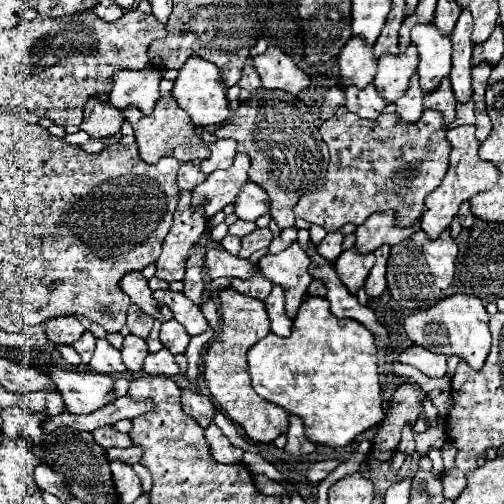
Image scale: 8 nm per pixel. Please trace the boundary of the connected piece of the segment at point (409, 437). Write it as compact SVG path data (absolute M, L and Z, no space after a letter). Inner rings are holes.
M406 424L402 428L402 440L398 444L398 450L400 452L406 452L406 454L412 454L414 452L414 446L416 446L416 442L414 442L414 430L412 430L410 424Z

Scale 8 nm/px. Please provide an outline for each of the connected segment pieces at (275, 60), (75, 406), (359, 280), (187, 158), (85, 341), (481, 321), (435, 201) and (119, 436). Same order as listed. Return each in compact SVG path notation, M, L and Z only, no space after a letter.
M268 48L264 54L258 54L254 58L254 66L262 78L264 88L286 90L296 96L308 90L314 82L310 74L296 66L296 62L278 48Z
M46 366L58 392L62 394L68 412L90 414L104 404L116 400L114 378L96 372L70 372L54 366Z
M350 248L350 250L344 250L336 262L334 262L334 268L336 268L336 274L340 278L340 282L352 292L356 294L356 290L366 282L366 276L374 264L374 254L360 254L356 252L356 248Z
M172 96L160 98L150 116L144 116L138 108L126 108L124 116L134 128L140 158L148 164L156 164L162 156L174 156L180 162L202 162L210 156L208 144L196 134L196 126L192 124L192 120L188 120L188 114L178 108Z
M84 332L84 334L80 336L80 340L76 340L76 342L72 344L74 350L82 356L82 362L84 362L84 364L88 364L90 358L92 358L92 354L94 354L94 342L96 342L96 338L92 336L92 332Z
M454 294L440 300L436 306L428 310L420 310L410 314L404 320L404 330L408 338L428 348L430 352L438 352L444 356L458 354L462 356L474 370L480 370L488 352L490 352L490 330L488 330L488 312L484 302L472 294Z
M458 126L450 128L446 132L448 142L452 144L452 154L450 154L450 168L442 180L442 184L428 196L426 200L426 210L422 214L422 230L434 240L446 230L452 222L452 218L458 214L458 208L464 200L470 200L482 190L490 190L496 180L500 178L500 172L496 172L496 164L488 164L486 160L480 160L478 156L478 140L474 138L476 126Z
M114 426L96 428L96 430L92 432L92 436L94 436L96 444L100 444L100 446L104 446L104 448L114 448L114 446L118 446L118 448L128 448L128 446L132 446L130 436L118 432Z

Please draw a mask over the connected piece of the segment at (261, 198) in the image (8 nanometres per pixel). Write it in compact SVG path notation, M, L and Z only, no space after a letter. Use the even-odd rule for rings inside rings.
M248 182L242 186L240 194L236 196L234 206L236 206L236 216L240 220L248 220L248 222L254 222L260 216L270 212L268 194L254 182Z

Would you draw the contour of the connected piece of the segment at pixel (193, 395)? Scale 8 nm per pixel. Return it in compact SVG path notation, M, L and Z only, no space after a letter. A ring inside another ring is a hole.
M182 390L182 396L180 396L180 402L184 404L184 410L188 414L192 414L204 428L208 424L212 424L212 414L214 414L214 404L208 396L200 394L200 392L194 392L194 390Z

